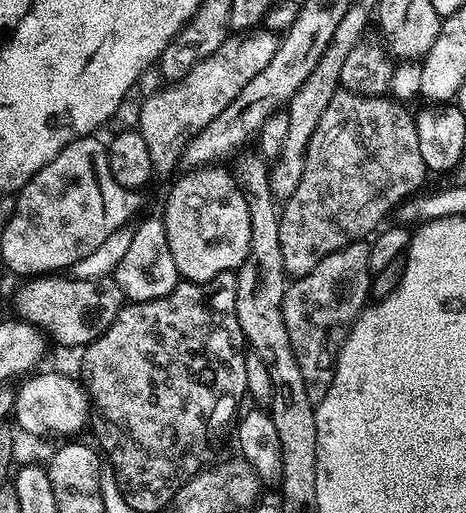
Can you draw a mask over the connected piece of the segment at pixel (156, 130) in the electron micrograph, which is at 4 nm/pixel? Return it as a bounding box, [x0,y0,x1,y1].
[138,30,279,173]

